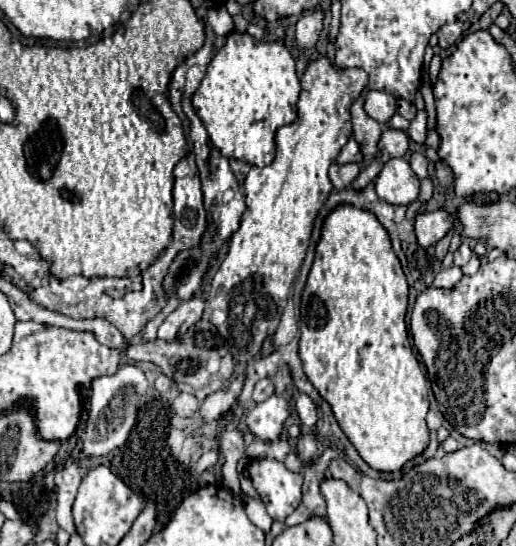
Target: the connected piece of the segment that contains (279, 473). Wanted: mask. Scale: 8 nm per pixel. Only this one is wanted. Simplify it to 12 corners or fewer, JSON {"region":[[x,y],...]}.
{"region":[[251,459],[251,479],[273,521],[301,503],[303,475]]}

